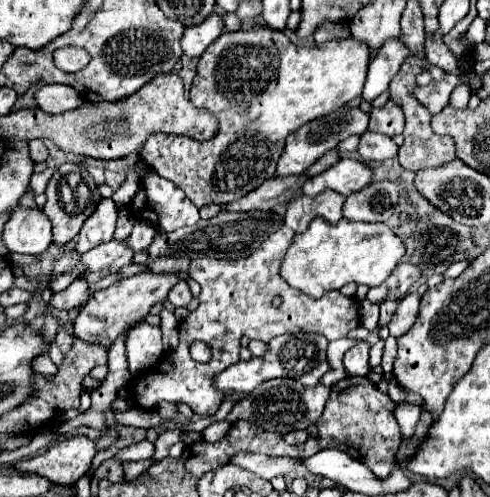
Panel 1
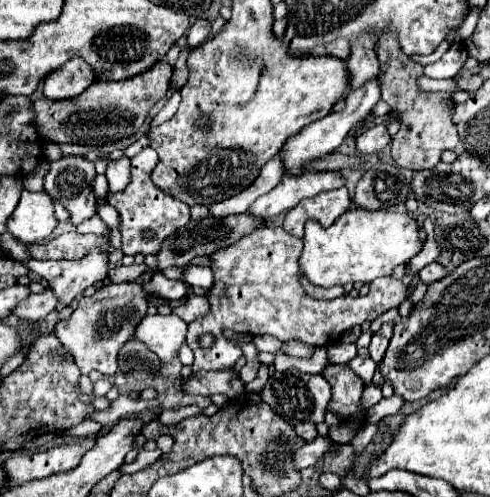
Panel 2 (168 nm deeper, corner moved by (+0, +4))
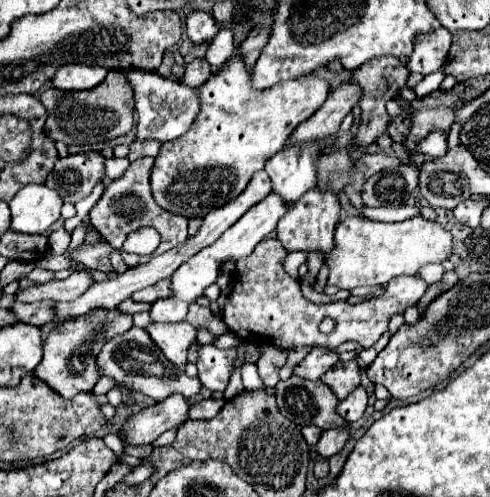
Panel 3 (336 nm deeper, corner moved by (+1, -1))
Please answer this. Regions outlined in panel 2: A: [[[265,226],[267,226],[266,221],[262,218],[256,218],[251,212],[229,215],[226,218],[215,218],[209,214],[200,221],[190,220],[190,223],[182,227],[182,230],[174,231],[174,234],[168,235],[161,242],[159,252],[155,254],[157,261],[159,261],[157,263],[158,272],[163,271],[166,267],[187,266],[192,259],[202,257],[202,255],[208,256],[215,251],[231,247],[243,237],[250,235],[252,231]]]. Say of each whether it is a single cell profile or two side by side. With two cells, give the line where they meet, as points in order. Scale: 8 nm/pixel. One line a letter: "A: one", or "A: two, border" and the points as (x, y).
A: one

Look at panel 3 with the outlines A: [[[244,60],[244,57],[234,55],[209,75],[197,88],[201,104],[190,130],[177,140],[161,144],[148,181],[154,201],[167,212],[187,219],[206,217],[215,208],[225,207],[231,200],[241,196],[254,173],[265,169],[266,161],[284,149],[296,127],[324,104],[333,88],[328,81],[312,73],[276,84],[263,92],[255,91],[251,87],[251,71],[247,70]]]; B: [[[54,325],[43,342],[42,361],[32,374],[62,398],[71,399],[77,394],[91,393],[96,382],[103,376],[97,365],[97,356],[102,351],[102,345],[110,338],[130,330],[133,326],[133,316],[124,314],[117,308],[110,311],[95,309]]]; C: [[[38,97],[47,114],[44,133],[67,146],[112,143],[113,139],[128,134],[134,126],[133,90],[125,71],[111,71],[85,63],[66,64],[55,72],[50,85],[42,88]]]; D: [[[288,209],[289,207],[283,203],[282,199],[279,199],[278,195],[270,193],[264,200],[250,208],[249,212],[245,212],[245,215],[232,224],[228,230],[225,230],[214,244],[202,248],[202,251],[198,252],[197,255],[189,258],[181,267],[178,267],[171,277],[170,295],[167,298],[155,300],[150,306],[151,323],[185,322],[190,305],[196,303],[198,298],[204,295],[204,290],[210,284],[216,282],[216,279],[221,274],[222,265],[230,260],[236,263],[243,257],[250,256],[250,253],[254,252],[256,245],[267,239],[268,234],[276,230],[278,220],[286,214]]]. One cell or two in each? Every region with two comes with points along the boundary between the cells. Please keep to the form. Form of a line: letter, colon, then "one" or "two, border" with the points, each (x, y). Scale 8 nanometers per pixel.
A: one
B: one
C: two, border (111, 71), (99, 83), (87, 89), (66, 90), (49, 85)
D: one

